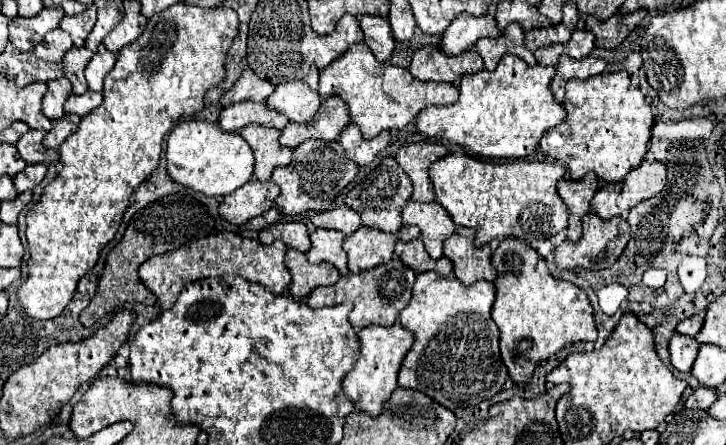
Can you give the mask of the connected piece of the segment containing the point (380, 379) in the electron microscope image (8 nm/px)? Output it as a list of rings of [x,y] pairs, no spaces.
[[[399,323],[391,327],[369,325],[359,331],[359,339],[361,339],[361,355],[355,367],[347,373],[343,381],[343,391],[347,393],[347,397],[351,397],[355,409],[365,411],[369,415],[379,415],[383,411],[385,401],[391,397],[391,393],[397,387],[397,373],[407,351],[413,345],[413,333],[401,327]]]

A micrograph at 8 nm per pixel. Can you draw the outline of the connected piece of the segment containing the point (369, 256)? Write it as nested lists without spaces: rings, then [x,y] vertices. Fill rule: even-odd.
[[[361,225],[343,243],[343,249],[349,257],[349,271],[361,273],[375,265],[391,261],[395,243],[399,239],[411,241],[415,237],[419,237],[419,227],[413,225],[403,225],[397,233],[383,233],[381,229],[367,229],[365,225]]]

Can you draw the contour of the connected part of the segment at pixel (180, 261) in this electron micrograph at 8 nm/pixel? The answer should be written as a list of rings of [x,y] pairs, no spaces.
[[[221,231],[201,237],[177,251],[169,251],[147,259],[139,269],[139,277],[157,295],[157,303],[161,305],[161,309],[171,309],[171,305],[177,301],[177,295],[183,291],[187,283],[205,277],[239,275],[243,279],[269,287],[273,293],[285,293],[291,285],[291,273],[285,265],[283,253],[287,253],[287,245],[283,245],[283,241],[263,245],[255,239],[247,239],[231,231]]]

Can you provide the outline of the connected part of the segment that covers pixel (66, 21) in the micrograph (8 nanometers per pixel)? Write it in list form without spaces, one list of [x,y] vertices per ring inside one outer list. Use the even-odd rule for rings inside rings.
[[[89,5],[83,13],[79,15],[65,15],[61,21],[61,29],[67,31],[75,43],[75,47],[83,47],[87,35],[91,33],[93,25],[95,25],[95,5]]]

